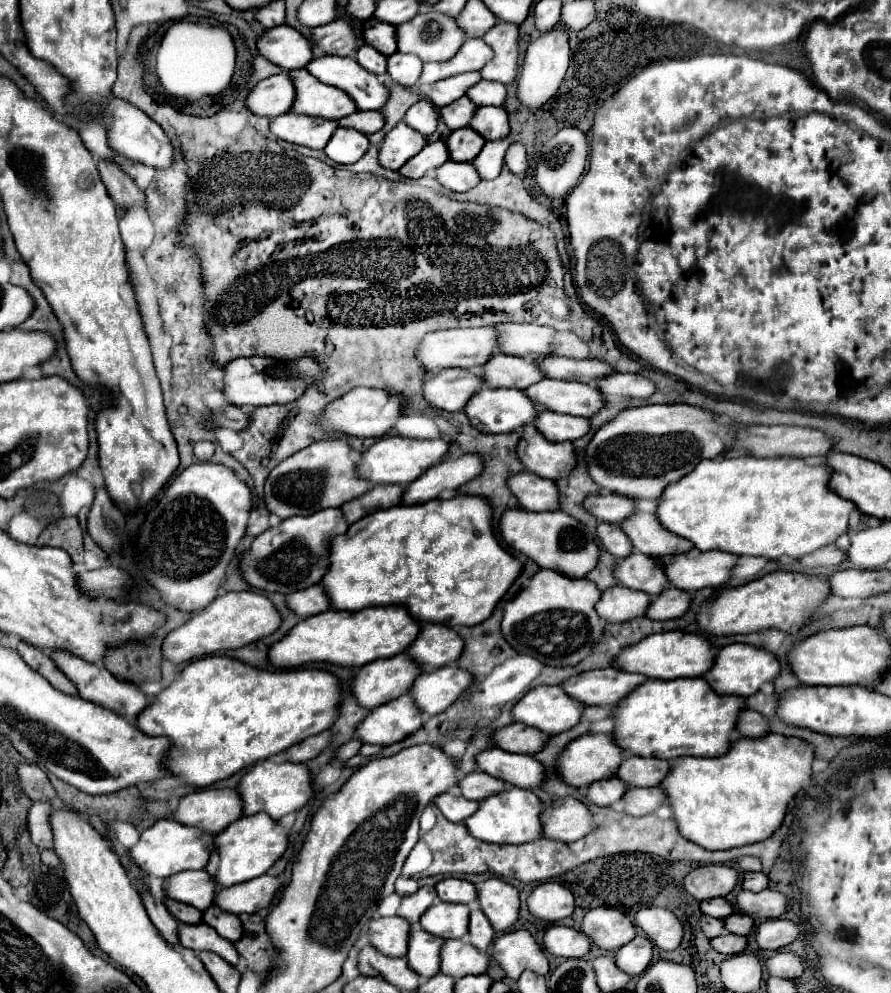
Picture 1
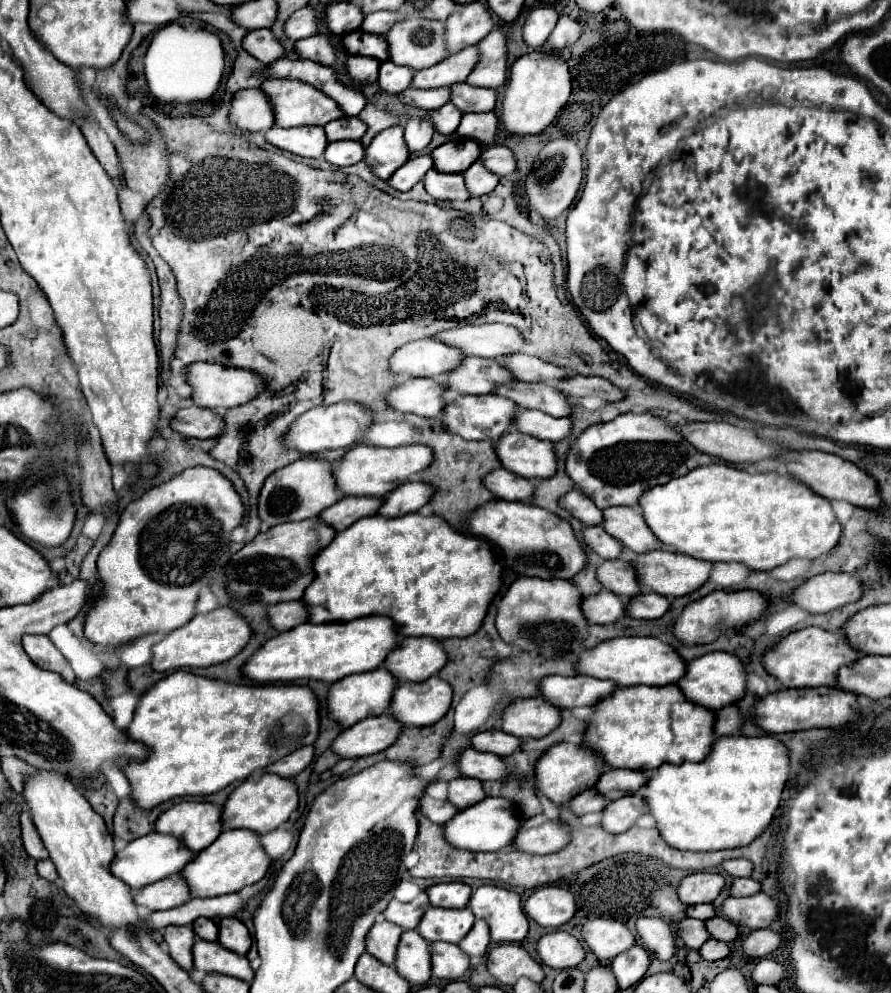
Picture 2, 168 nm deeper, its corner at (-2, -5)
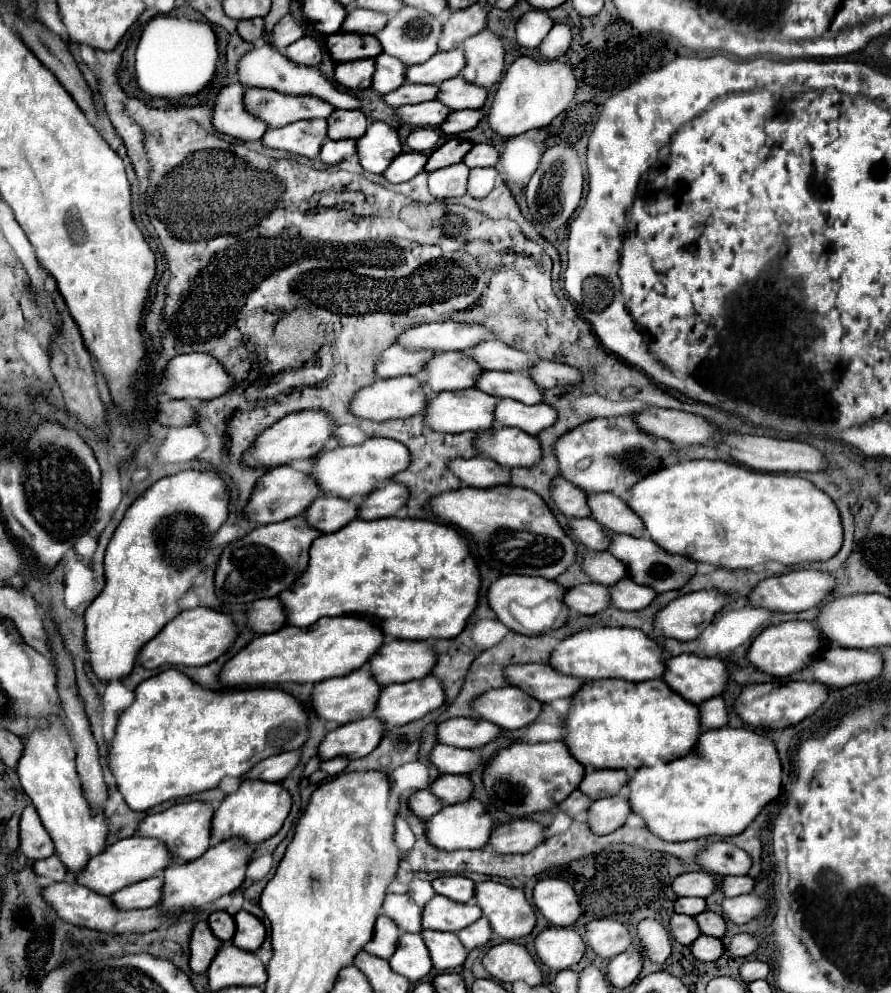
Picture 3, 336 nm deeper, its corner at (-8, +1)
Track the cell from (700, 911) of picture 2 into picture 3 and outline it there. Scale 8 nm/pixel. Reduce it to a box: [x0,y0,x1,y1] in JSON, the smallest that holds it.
[674,898,706,916]

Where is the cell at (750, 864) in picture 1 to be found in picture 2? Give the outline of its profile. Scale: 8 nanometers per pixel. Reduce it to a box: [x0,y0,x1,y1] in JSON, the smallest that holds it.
[722,860,754,878]

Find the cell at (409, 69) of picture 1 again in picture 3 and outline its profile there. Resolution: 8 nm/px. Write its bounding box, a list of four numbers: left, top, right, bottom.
[372,54,404,94]

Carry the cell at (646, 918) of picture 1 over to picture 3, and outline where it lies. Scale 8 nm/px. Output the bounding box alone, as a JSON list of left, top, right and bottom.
[636,920,670,964]

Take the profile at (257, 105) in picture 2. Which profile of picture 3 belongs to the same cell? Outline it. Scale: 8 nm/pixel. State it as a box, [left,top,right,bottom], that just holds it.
[212,82,266,142]

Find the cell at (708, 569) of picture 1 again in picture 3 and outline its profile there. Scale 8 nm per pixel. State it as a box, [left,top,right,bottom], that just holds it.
[608,534,696,594]

